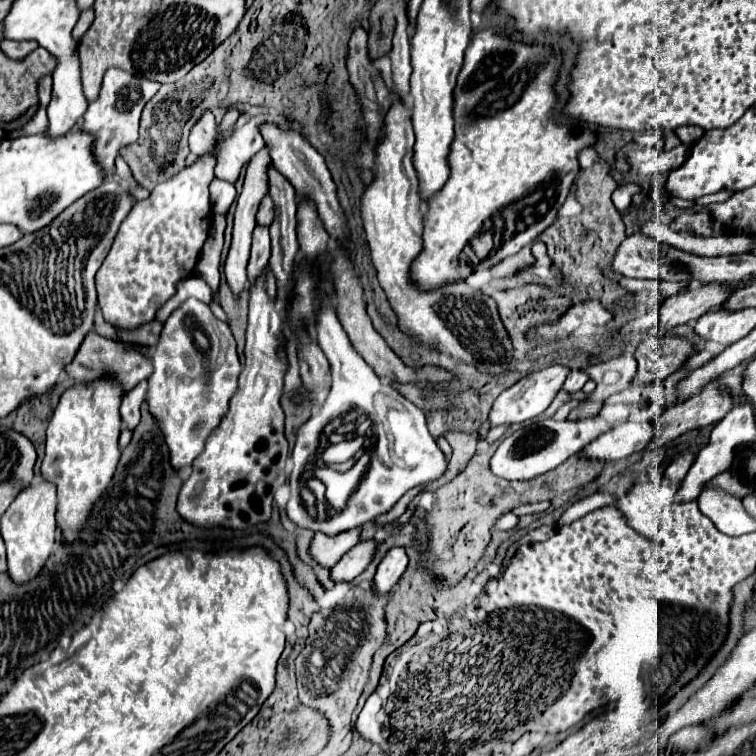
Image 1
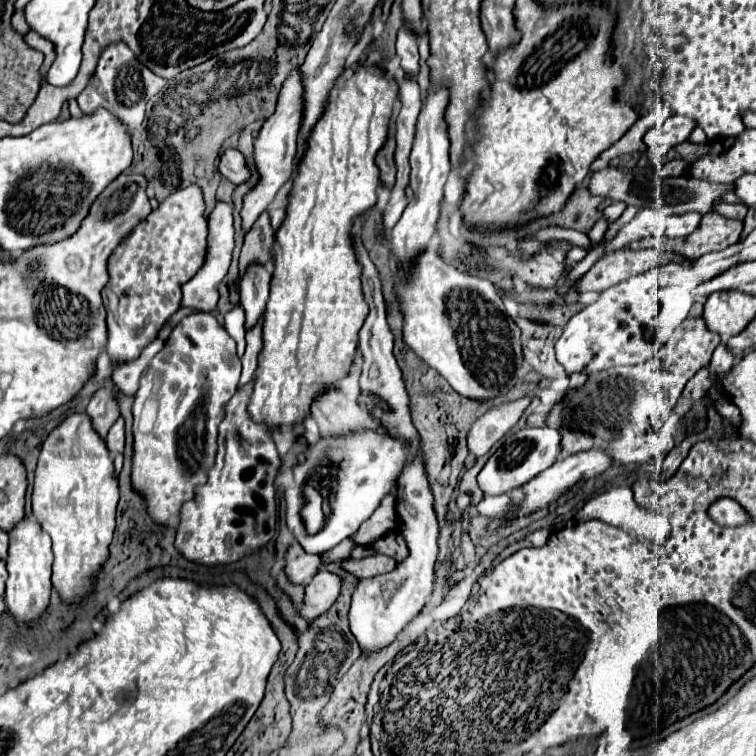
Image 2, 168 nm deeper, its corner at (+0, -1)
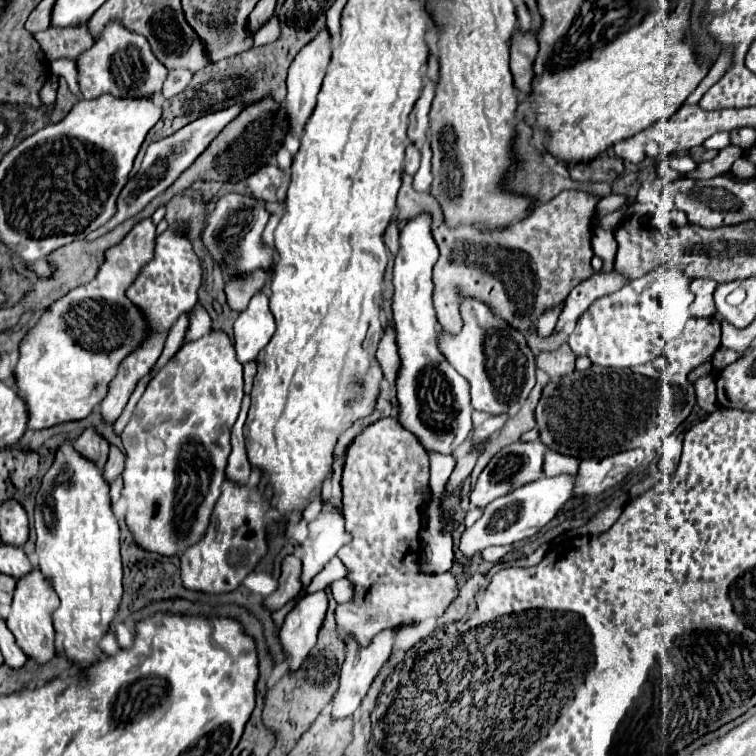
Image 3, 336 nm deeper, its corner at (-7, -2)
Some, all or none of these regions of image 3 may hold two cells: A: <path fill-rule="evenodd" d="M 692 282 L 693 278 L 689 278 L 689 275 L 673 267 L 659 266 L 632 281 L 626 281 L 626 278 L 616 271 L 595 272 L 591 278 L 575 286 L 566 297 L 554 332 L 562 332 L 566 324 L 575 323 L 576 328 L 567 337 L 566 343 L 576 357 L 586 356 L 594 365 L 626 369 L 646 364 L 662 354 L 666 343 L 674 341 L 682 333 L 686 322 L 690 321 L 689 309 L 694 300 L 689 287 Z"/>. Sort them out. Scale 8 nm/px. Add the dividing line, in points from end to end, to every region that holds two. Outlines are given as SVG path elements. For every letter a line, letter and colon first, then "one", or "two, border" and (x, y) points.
A: two, border (627, 282), (615, 291), (598, 297), (579, 316), (576, 323)

